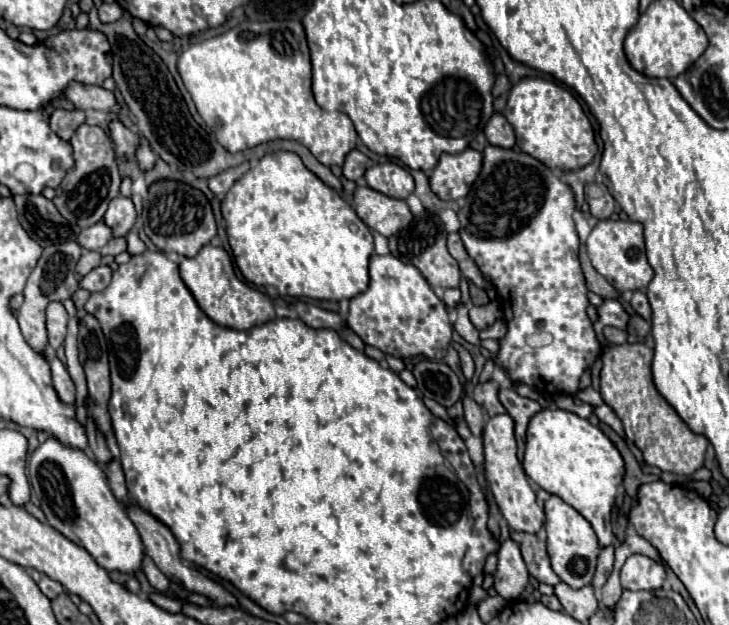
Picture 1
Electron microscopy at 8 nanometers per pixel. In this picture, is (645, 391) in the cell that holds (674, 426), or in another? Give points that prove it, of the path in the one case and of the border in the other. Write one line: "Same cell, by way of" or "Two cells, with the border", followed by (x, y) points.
Same cell, by way of (659, 410)

